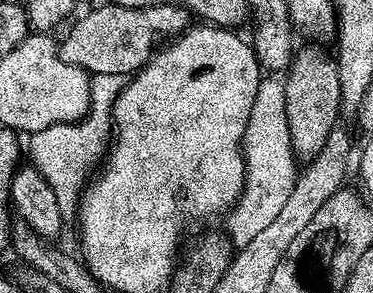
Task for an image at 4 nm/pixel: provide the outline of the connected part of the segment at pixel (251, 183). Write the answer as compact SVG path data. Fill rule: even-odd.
M279 78L260 79L257 98L249 110L249 122L243 135L243 161L247 176L238 202L229 213L232 245L242 246L252 241L261 230L267 229L284 209L297 177L297 157L291 144L289 122L285 114L285 90ZM271 79L271 80L267 80Z

